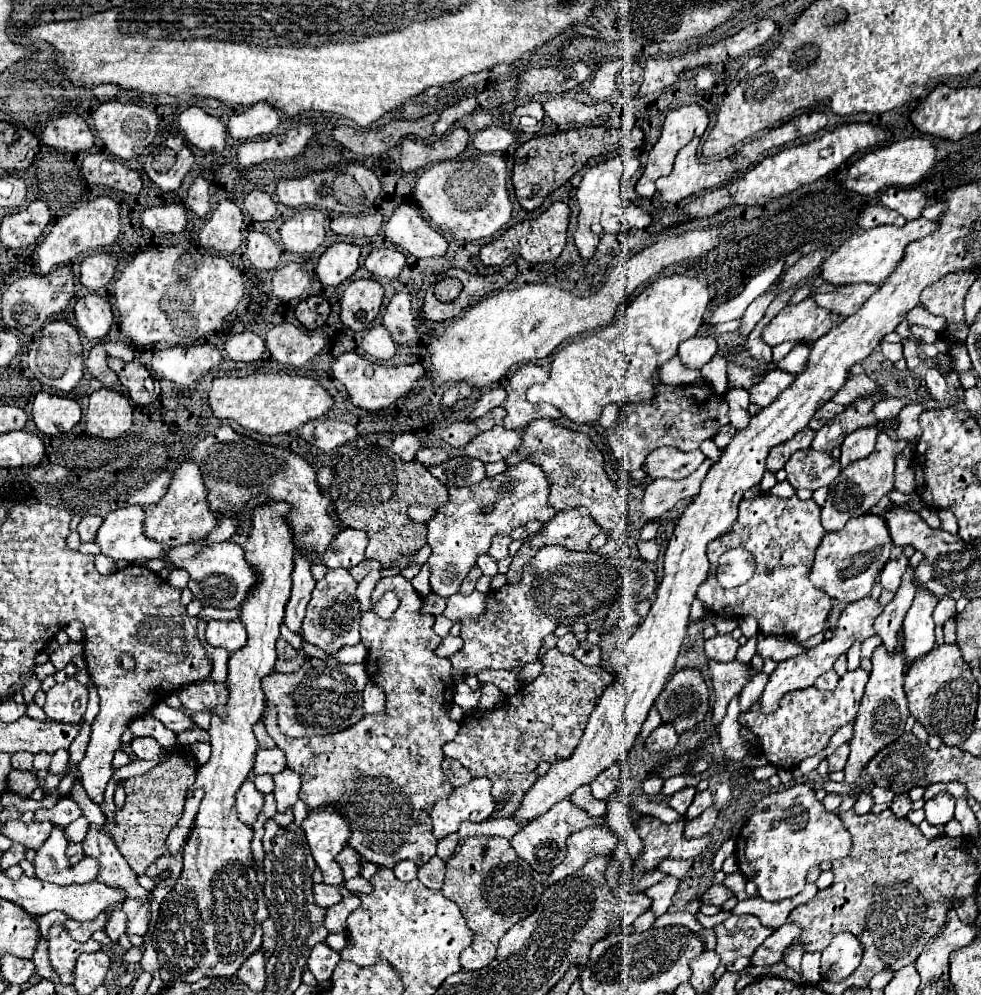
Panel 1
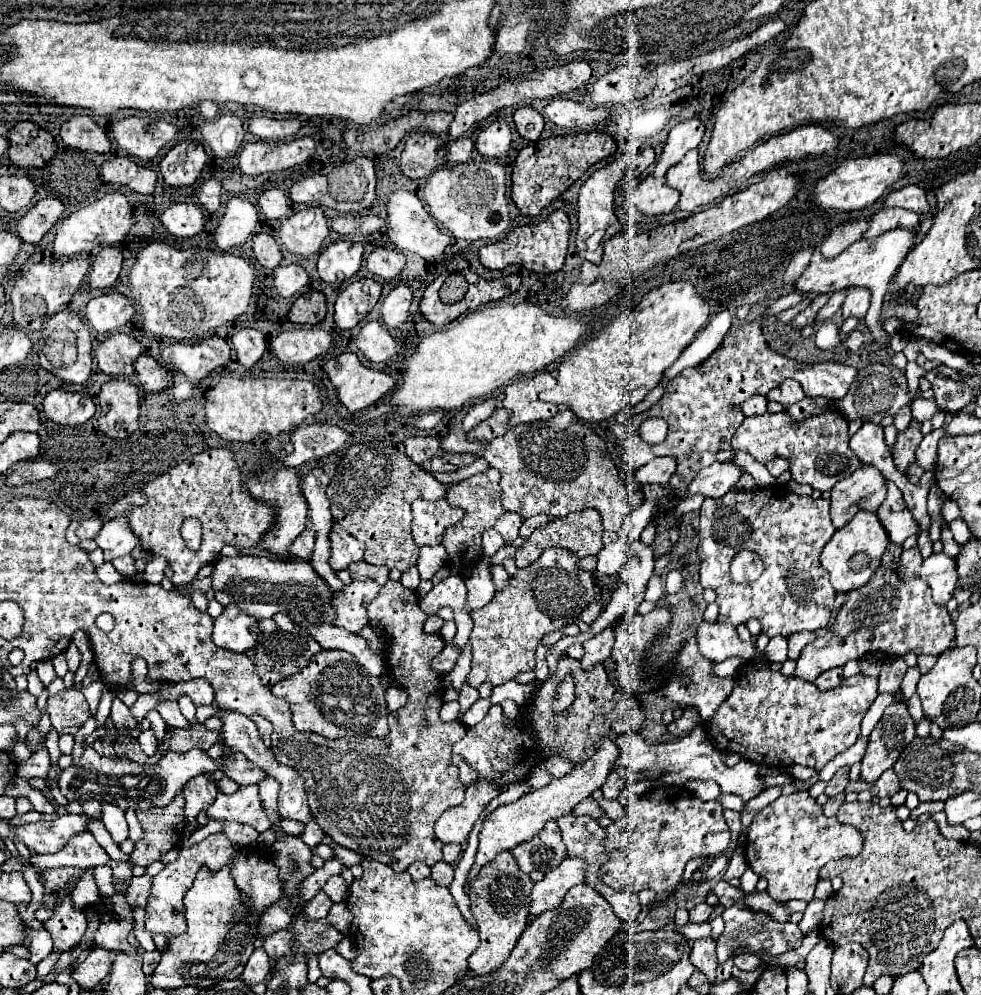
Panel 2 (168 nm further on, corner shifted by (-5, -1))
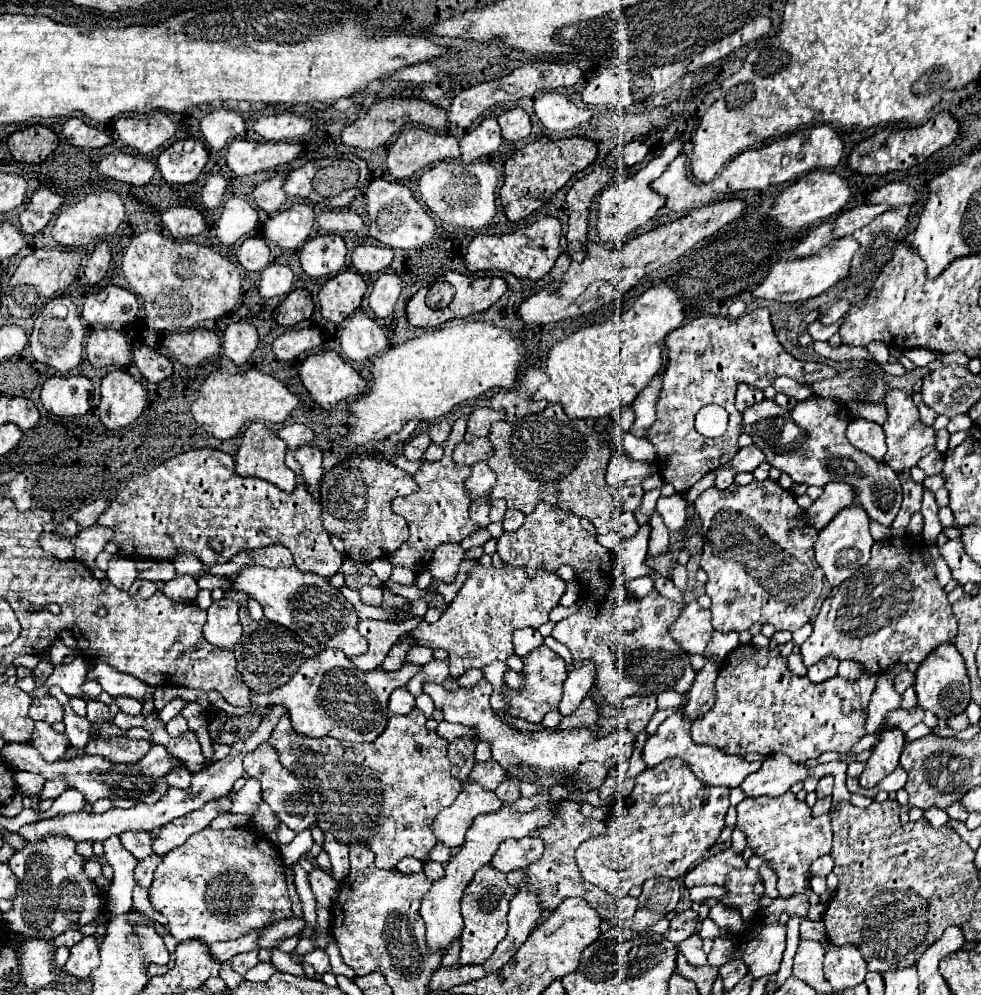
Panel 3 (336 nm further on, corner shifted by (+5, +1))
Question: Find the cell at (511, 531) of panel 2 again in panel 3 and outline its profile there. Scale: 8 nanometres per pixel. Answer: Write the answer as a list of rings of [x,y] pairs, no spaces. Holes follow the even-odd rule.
[[[494,499],[490,507],[490,521],[502,521],[506,513],[506,501],[504,499]]]

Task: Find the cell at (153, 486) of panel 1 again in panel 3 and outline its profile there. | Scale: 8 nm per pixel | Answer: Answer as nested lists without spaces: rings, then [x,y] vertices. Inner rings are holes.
[[[98,499],[94,503],[88,503],[84,507],[80,507],[76,513],[72,513],[72,519],[80,525],[80,527],[90,527],[96,523],[98,515],[108,507],[108,501],[104,499]]]

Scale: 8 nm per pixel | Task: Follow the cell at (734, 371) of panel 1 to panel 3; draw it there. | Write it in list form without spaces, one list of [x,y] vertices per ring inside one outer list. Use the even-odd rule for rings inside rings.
[[[754,309],[740,319],[726,319],[720,315],[696,317],[666,335],[666,351],[668,365],[664,371],[660,397],[656,401],[658,419],[648,429],[648,441],[652,441],[656,447],[660,475],[666,483],[674,485],[676,493],[686,493],[708,471],[730,463],[740,451],[740,421],[730,421],[728,431],[718,439],[702,437],[694,429],[694,417],[704,405],[722,405],[730,413],[730,419],[740,419],[740,411],[734,407],[734,397],[740,383],[766,389],[780,375],[810,385],[836,375],[836,371],[826,363],[794,359],[780,345],[768,309]]]

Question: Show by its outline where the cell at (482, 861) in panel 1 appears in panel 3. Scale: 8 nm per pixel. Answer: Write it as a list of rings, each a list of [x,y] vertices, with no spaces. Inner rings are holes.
[[[484,865],[474,875],[472,883],[466,887],[464,897],[462,897],[462,917],[464,917],[462,951],[460,951],[462,965],[484,963],[496,949],[496,943],[504,939],[506,913],[508,913],[508,903],[512,901],[512,897],[514,897],[514,887],[508,885],[504,873],[496,873],[490,865]]]

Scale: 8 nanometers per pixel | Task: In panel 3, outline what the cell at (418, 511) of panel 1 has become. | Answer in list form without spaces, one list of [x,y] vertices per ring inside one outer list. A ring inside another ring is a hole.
[[[460,417],[454,427],[450,437],[444,443],[444,457],[440,461],[428,463],[422,461],[420,471],[416,471],[412,477],[418,483],[418,491],[414,491],[408,497],[396,497],[392,499],[392,511],[398,513],[400,517],[406,519],[408,529],[410,529],[410,537],[408,541],[396,549],[392,555],[388,555],[388,561],[396,567],[406,567],[412,573],[420,573],[426,569],[428,561],[432,559],[434,551],[438,545],[442,543],[460,543],[464,537],[468,537],[470,533],[474,533],[476,529],[480,529],[478,523],[474,523],[470,519],[470,495],[466,491],[466,479],[472,473],[472,469],[468,465],[458,465],[452,459],[452,451],[458,443],[464,441],[464,433],[466,433],[466,417]]]

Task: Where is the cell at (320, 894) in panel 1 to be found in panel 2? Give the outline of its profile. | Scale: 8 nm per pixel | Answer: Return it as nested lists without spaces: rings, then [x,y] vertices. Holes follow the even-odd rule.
[[[320,891],[320,893],[306,905],[306,917],[310,917],[310,919],[322,919],[322,917],[328,915],[330,907],[332,907],[330,897]]]

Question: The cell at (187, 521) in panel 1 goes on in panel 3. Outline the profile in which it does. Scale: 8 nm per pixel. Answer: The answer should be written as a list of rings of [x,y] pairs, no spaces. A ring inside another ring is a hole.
[[[190,449],[182,455],[164,461],[162,465],[150,469],[144,475],[136,475],[106,507],[106,515],[102,513],[98,517],[98,525],[110,527],[114,531],[110,541],[116,543],[120,553],[130,559],[172,561],[174,555],[182,551],[192,551],[200,557],[204,565],[212,565],[212,563],[228,563],[240,551],[280,543],[288,547],[294,557],[294,565],[302,573],[332,577],[338,573],[342,565],[340,553],[334,549],[334,545],[330,543],[330,535],[322,527],[320,503],[306,489],[304,483],[298,483],[292,493],[286,493],[264,479],[242,477],[234,471],[234,457],[218,449]],[[210,539],[220,539],[224,543],[224,551],[214,553],[208,547]]]

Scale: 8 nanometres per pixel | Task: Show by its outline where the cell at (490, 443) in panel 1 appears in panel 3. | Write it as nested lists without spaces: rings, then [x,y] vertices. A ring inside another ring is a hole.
[[[436,421],[434,425],[430,425],[430,439],[436,445],[442,445],[450,435],[450,423],[448,421]]]

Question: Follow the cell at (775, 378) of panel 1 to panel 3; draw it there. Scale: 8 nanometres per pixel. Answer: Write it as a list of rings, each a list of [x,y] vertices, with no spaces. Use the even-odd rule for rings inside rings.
[[[788,377],[776,379],[776,381],[774,381],[774,389],[776,389],[778,393],[784,393],[784,395],[796,399],[796,401],[806,401],[806,399],[812,397],[812,387],[810,387],[808,383],[802,385],[800,381],[788,379]]]

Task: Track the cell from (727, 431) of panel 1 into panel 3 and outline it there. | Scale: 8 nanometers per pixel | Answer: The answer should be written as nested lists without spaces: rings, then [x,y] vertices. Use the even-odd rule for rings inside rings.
[[[810,397],[796,403],[792,411],[764,399],[744,411],[744,433],[752,435],[754,445],[764,451],[772,467],[788,473],[794,483],[818,487],[824,487],[830,481],[848,483],[856,491],[856,503],[866,509],[868,517],[890,527],[902,505],[900,479],[886,463],[870,459],[870,455],[848,443],[844,435],[848,423],[848,407],[824,397]]]

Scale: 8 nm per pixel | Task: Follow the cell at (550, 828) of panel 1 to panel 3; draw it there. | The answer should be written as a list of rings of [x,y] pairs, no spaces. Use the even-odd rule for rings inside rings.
[[[522,837],[522,839],[506,839],[498,851],[494,853],[490,865],[496,871],[510,873],[514,869],[524,869],[542,855],[542,843],[540,839]]]

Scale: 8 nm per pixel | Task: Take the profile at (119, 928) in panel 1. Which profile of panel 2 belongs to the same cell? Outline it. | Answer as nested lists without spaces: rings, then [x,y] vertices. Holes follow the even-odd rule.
[[[150,875],[134,877],[134,881],[130,881],[130,887],[126,891],[126,899],[128,899],[132,909],[146,905],[148,895],[150,895],[150,885],[152,885],[152,877]]]

